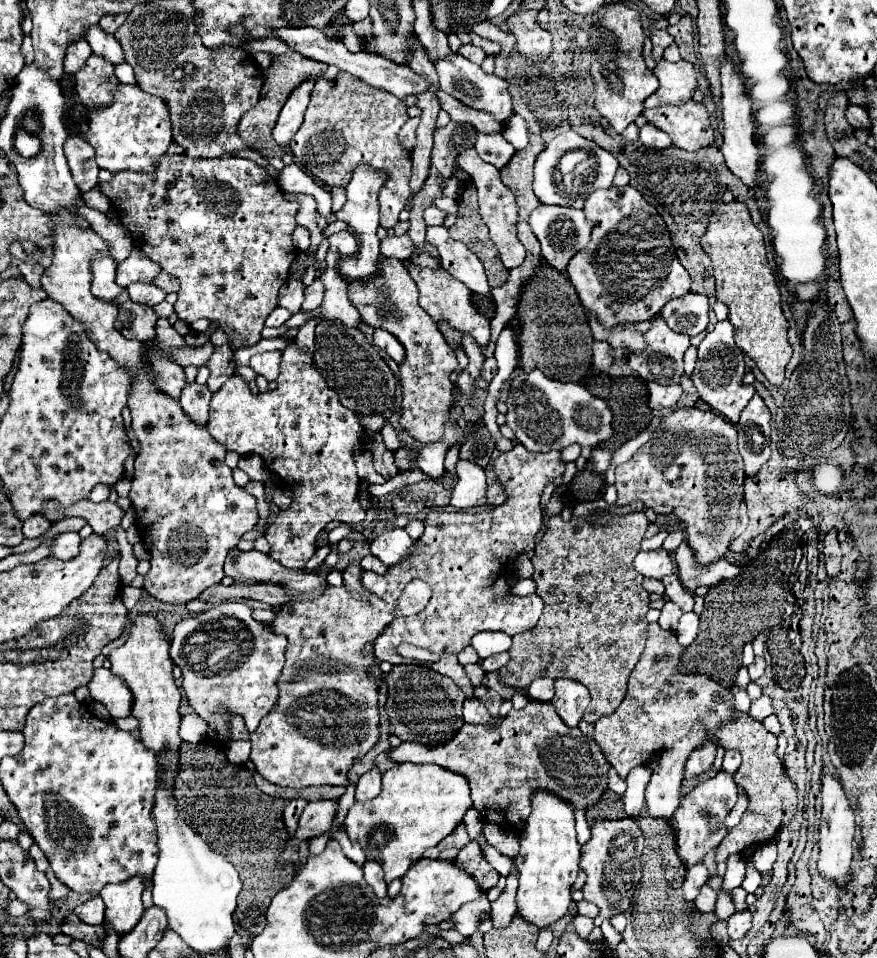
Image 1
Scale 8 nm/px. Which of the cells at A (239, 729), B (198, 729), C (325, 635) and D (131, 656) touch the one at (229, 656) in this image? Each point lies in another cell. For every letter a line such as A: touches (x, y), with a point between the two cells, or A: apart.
A: touches (243, 721)
B: touches (205, 721)
C: touches (278, 676)
D: touches (169, 654)

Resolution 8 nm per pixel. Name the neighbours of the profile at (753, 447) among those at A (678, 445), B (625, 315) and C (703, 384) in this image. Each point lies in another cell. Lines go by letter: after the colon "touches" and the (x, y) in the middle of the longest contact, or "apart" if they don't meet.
A: touches (738, 451)
B: apart
C: touches (744, 408)

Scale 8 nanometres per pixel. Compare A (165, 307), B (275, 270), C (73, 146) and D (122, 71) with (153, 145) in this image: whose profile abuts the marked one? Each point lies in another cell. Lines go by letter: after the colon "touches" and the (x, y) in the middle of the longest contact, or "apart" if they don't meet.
A: apart
B: touches (142, 172)
C: touches (94, 153)
D: touches (128, 83)

